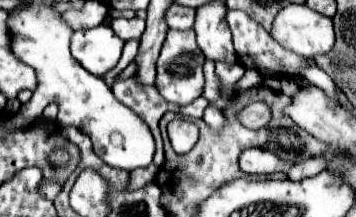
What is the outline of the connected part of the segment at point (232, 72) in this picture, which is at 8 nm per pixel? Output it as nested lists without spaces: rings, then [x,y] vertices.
[[[218,62],[218,64],[216,64],[216,74],[218,74],[218,78],[220,78],[222,82],[226,82],[226,84],[222,84],[222,86],[226,86],[226,90],[228,90],[228,88],[234,86],[234,82],[240,78],[240,66],[238,66],[238,64]]]

